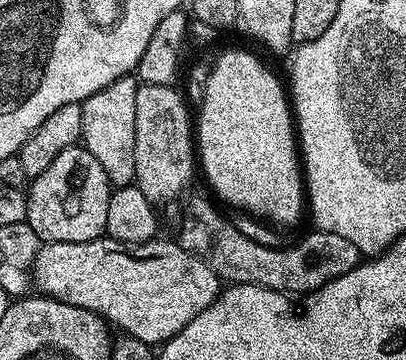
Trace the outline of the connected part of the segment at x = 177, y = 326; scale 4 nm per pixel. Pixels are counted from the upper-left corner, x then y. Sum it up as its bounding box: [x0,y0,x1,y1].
[33,236,221,344]

